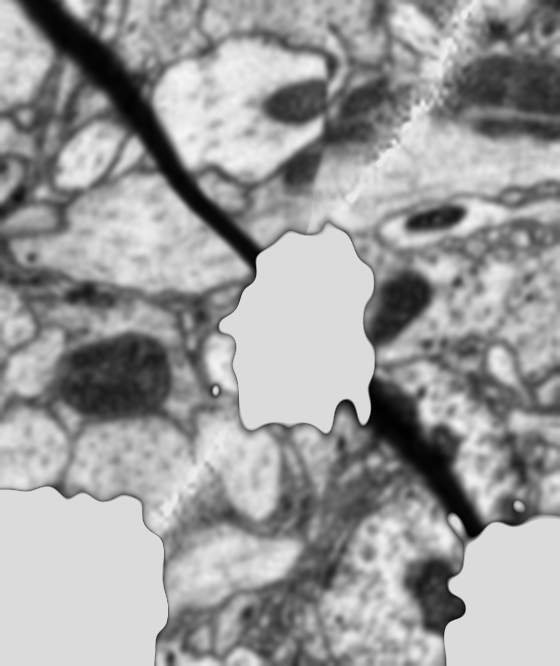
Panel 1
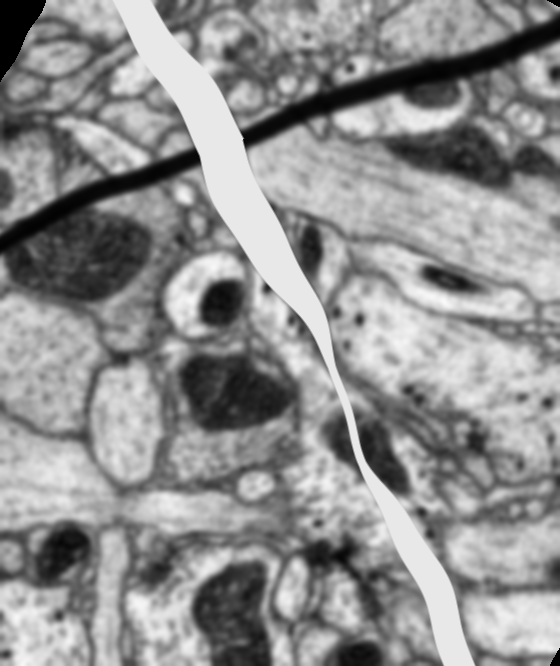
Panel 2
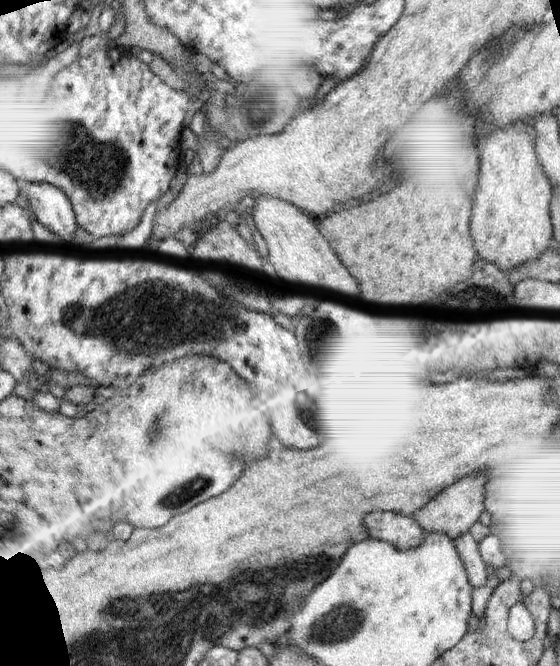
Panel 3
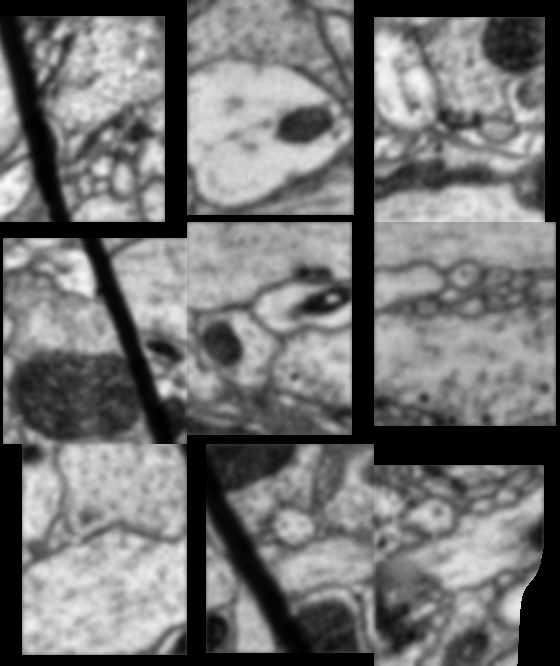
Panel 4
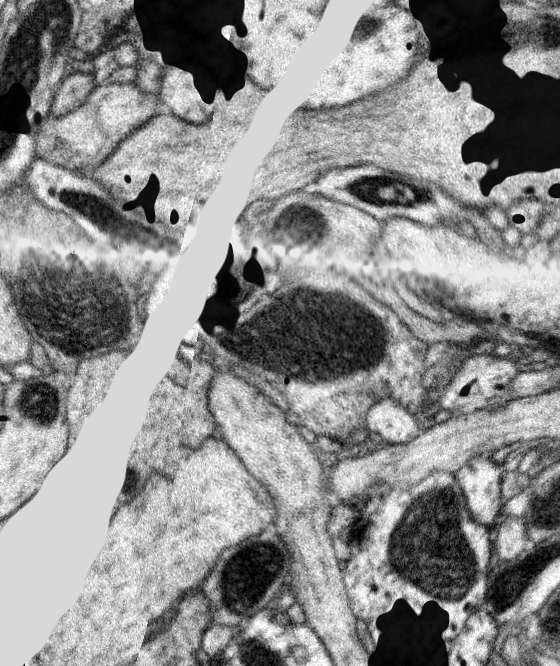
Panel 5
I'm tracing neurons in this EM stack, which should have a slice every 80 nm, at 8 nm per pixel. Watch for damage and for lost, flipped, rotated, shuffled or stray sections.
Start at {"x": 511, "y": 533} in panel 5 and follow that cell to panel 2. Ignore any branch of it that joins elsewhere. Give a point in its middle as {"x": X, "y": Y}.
{"x": 315, "y": 646}

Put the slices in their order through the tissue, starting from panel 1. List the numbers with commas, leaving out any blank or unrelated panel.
1, 3, 2, 4, 5

